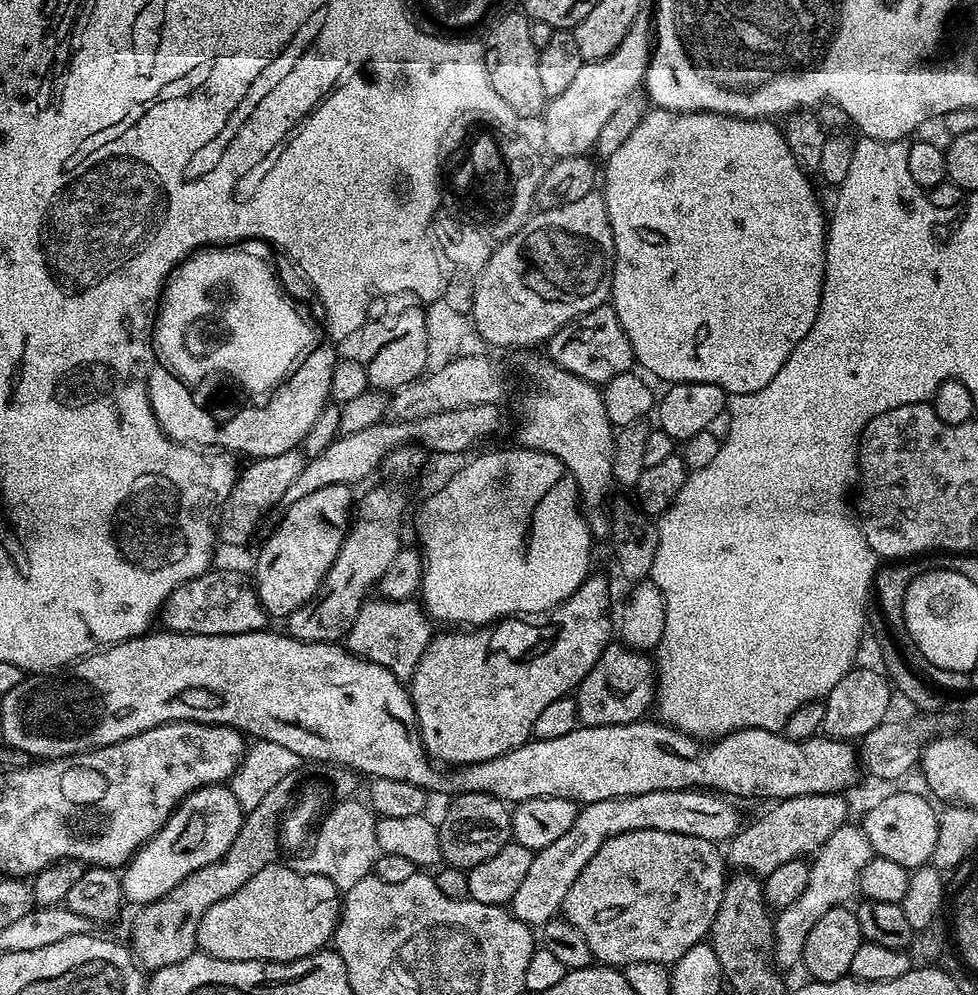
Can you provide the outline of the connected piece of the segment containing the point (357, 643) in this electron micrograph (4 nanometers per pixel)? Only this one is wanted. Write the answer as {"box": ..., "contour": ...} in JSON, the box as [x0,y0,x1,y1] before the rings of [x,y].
{"box":[346,598,434,682],"contour":[[[369,598],[358,610],[358,618],[354,618],[352,629],[346,637],[346,647],[353,656],[382,666],[401,682],[408,682],[432,640],[434,629],[431,626],[427,611],[415,599]]]}

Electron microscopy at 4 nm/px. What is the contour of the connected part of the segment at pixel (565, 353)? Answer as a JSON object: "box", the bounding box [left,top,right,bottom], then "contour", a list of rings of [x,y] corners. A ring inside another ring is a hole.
{"box":[546,303,636,386],"contour":[[[611,303],[598,306],[568,324],[563,324],[558,331],[546,341],[547,359],[556,367],[566,370],[583,380],[603,386],[610,378],[618,374],[633,371],[636,355],[630,346],[630,338],[626,338],[626,330],[622,330],[622,322],[618,322],[618,314]]]}

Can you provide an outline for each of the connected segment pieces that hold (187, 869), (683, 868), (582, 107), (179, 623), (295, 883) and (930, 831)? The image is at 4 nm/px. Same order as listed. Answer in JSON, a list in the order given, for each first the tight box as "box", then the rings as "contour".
[{"box":[122,784,246,906],"contour":[[[210,784],[191,792],[172,816],[158,830],[158,834],[138,849],[122,868],[123,899],[143,906],[170,894],[194,870],[210,866],[227,856],[234,838],[238,838],[246,812],[231,787]]]},{"box":[562,830,726,966],"contour":[[[630,830],[626,834],[618,834],[607,840],[602,846],[602,850],[598,850],[598,854],[594,854],[594,858],[590,858],[590,862],[586,862],[586,866],[582,866],[582,874],[578,874],[578,878],[572,880],[572,885],[562,897],[562,903],[564,903],[563,919],[570,921],[582,934],[582,938],[586,938],[593,957],[601,965],[623,966],[634,962],[654,962],[655,964],[672,966],[691,947],[701,943],[709,935],[715,915],[718,914],[726,883],[726,875],[724,876],[726,860],[721,849],[719,852],[716,848],[719,847],[706,838],[694,838],[690,834],[674,834],[666,830]]]},{"box":[542,14,653,157],"contour":[[[646,14],[634,18],[626,37],[610,55],[596,61],[585,61],[569,88],[549,99],[542,121],[544,120],[544,140],[555,157],[585,155],[595,147],[602,127],[614,111],[643,85],[653,43],[653,19]]]},{"box":[158,570,270,636],"contour":[[[209,570],[204,572],[198,578],[192,580],[188,584],[180,584],[177,586],[173,592],[168,595],[168,601],[164,604],[164,607],[160,609],[158,616],[162,621],[164,619],[163,627],[170,632],[193,632],[194,634],[218,634],[221,636],[222,634],[246,634],[247,632],[262,632],[265,631],[269,627],[270,617],[268,615],[267,610],[262,606],[262,602],[260,601],[260,595],[256,593],[256,585],[253,583],[251,579],[248,580],[243,576],[240,572],[216,572],[217,570]]]},{"box":[196,862,342,962],"contour":[[[277,862],[258,870],[242,890],[234,890],[230,898],[222,898],[202,914],[202,922],[196,935],[197,949],[203,955],[223,960],[269,960],[270,962],[290,962],[306,958],[310,954],[327,949],[335,937],[336,924],[340,920],[342,893],[325,876],[304,874],[295,867]]]},{"box":[862,792,940,870],"contour":[[[896,792],[878,801],[865,814],[862,827],[876,856],[898,862],[898,866],[909,870],[925,867],[931,861],[934,846],[938,846],[940,817],[937,809],[932,809],[933,801],[924,796],[916,792]]]}]

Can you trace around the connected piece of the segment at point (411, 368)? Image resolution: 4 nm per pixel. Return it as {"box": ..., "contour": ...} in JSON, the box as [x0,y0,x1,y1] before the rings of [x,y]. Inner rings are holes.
{"box":[358,308,429,394],"contour":[[[408,308],[389,320],[376,320],[365,323],[362,336],[368,341],[364,349],[358,353],[368,375],[369,389],[391,394],[398,388],[404,388],[413,380],[419,380],[429,367],[426,350],[426,318],[425,309]]]}

